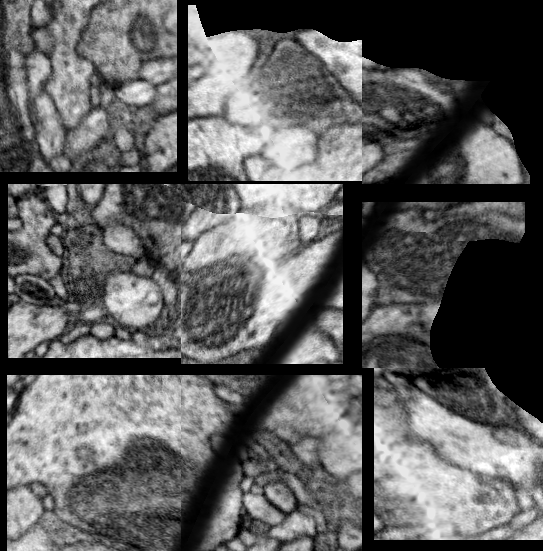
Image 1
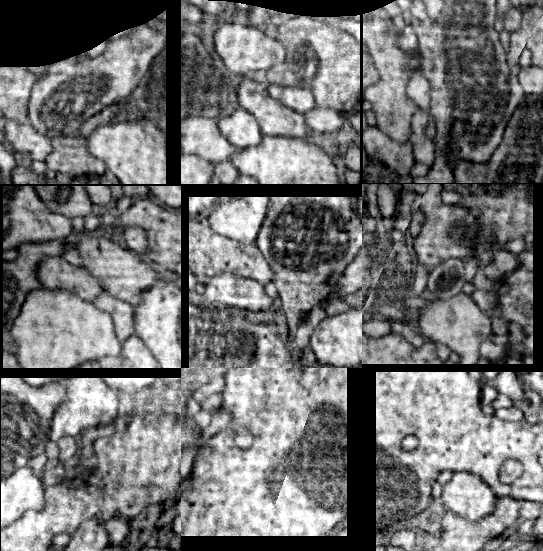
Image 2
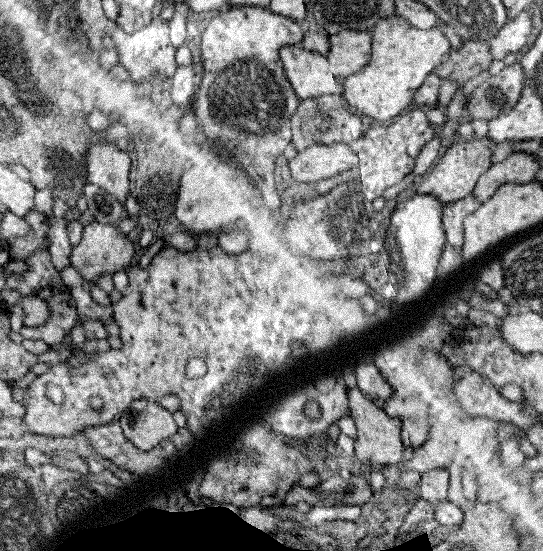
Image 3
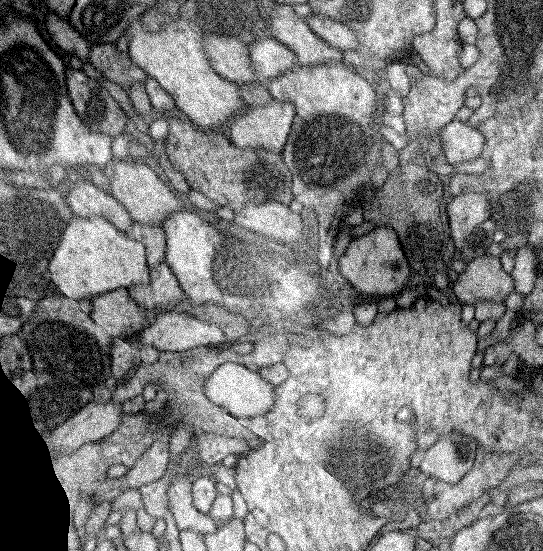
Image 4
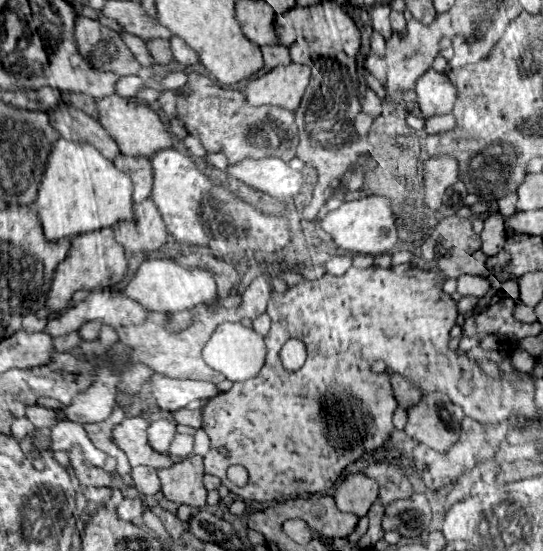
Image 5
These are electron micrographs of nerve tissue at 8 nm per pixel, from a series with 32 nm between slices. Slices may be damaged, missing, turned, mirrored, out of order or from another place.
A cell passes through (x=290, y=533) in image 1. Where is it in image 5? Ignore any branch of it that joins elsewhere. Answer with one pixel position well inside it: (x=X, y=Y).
(x=129, y=435)

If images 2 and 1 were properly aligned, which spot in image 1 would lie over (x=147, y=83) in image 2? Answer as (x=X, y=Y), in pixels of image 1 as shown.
(x=328, y=81)

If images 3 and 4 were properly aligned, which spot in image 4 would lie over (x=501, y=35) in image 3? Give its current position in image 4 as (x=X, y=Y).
(x=79, y=37)

